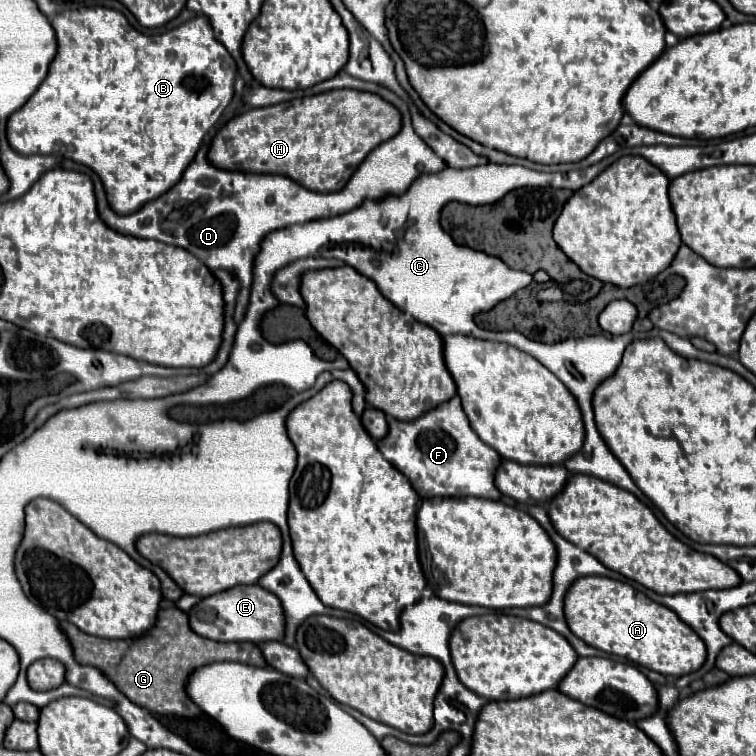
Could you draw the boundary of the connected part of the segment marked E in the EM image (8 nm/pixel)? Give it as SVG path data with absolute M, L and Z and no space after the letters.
M236 585L222 593L210 595L190 609L190 627L208 639L214 641L284 641L286 635L286 615L280 599L262 589L260 585Z

